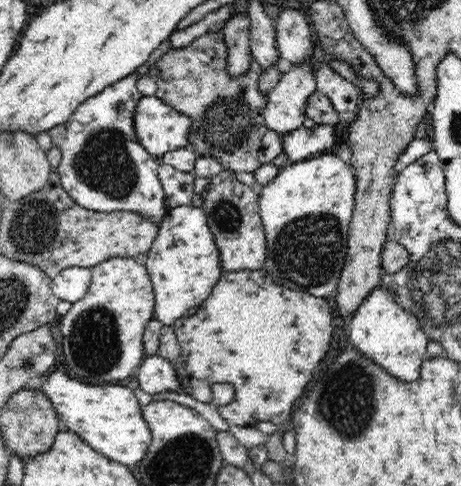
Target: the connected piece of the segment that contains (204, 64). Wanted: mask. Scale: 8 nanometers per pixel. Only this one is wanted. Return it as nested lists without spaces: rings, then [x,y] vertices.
[[[222,31],[206,34],[188,48],[170,49],[156,61],[153,68],[157,70],[153,75],[157,84],[155,97],[191,120],[187,144],[198,157],[213,158],[223,166],[224,170],[253,173],[260,166],[272,163],[272,160],[281,153],[282,133],[270,129],[264,119],[267,93],[260,91],[258,87],[258,80],[264,70],[252,57],[248,70],[245,70],[244,74],[228,73],[228,44]]]

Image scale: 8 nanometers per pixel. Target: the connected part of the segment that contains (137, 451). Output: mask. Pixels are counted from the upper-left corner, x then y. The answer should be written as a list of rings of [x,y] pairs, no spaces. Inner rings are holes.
[[[54,370],[48,377],[40,389],[52,399],[62,426],[80,435],[96,451],[126,466],[146,458],[152,433],[132,389],[120,383],[94,386],[60,370]]]

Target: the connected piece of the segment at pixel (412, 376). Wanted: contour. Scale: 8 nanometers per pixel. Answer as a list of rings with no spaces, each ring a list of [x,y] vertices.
[[[384,282],[378,283],[350,318],[350,342],[390,374],[410,382],[420,378],[423,360],[428,357],[428,333],[416,313],[401,306],[398,294]]]

